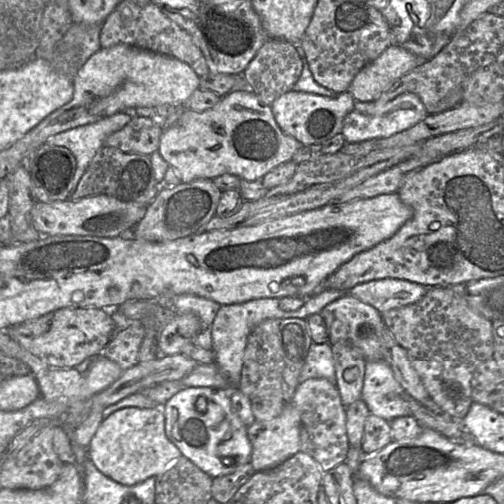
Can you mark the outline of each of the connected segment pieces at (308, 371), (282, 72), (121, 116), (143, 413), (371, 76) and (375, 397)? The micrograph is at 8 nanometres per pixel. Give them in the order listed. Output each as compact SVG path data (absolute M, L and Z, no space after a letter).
M312 343L299 376L299 384L311 378L323 378L335 384L336 374L332 345L329 343Z
M269 39L243 71L244 81L266 104L270 105L277 97L292 90L299 79L303 61L298 53L298 45L283 39Z
M123 112L103 118L97 122L69 129L51 136L46 143L67 148L76 159L76 171L71 183L71 194L105 140L122 129L132 118Z
M163 405L153 409L126 407L114 412L102 421L87 451L101 473L125 486L157 477L182 456L181 451L166 435Z
M390 45L356 74L347 92L358 102L376 101L394 82L424 62L406 49Z
M384 359L367 361L361 399L370 414L389 422L410 415L408 393L395 379L390 365Z

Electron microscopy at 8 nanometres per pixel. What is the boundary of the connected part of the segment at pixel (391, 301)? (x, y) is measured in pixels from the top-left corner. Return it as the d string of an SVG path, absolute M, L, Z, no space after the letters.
M385 278L361 283L347 293L385 314L392 309L418 302L429 290L429 287L418 283Z

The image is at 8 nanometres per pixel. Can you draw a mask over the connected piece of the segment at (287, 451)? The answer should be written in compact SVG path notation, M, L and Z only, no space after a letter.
M287 403L282 413L269 421L255 421L248 426L252 445L250 464L256 472L272 469L301 451L301 416Z

